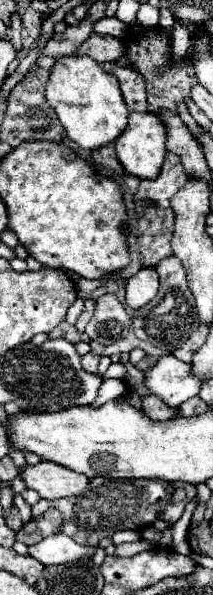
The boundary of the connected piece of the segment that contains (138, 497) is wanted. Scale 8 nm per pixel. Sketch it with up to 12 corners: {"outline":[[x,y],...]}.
{"outline":[[94,478],[80,496],[40,500],[58,508],[64,534],[96,546],[118,530],[174,524],[186,502],[174,484]]}

